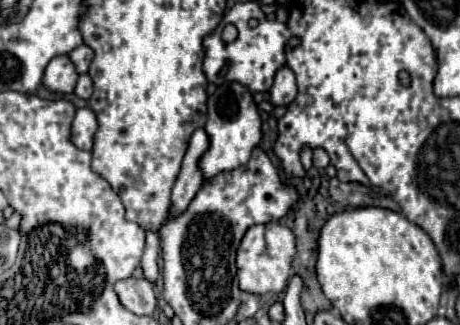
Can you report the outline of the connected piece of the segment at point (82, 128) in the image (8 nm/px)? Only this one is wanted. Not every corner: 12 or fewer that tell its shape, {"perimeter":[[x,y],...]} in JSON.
{"perimeter":[[78,109],[72,123],[72,143],[90,151],[98,131],[96,113]]}

